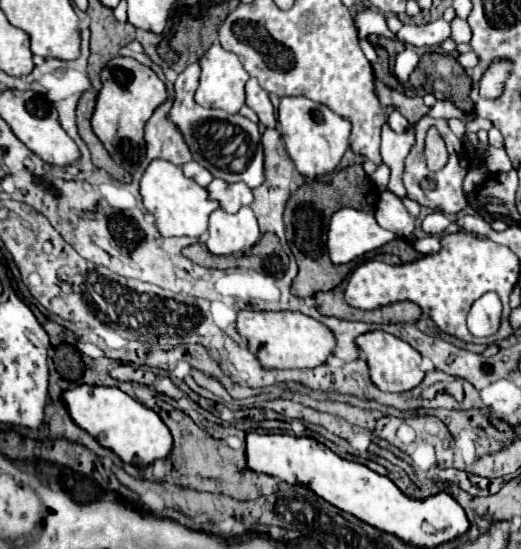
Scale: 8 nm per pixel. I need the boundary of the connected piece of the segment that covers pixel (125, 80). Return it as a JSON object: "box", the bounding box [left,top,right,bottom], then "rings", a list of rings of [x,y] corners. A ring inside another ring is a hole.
{"box":[90,57,166,173],"rings":[[[112,57],[100,73],[102,89],[96,97],[96,107],[90,119],[92,131],[102,141],[110,157],[128,173],[134,173],[146,157],[146,143],[142,141],[142,129],[150,119],[150,113],[162,101],[166,101],[166,87],[156,73],[130,57]]]}

